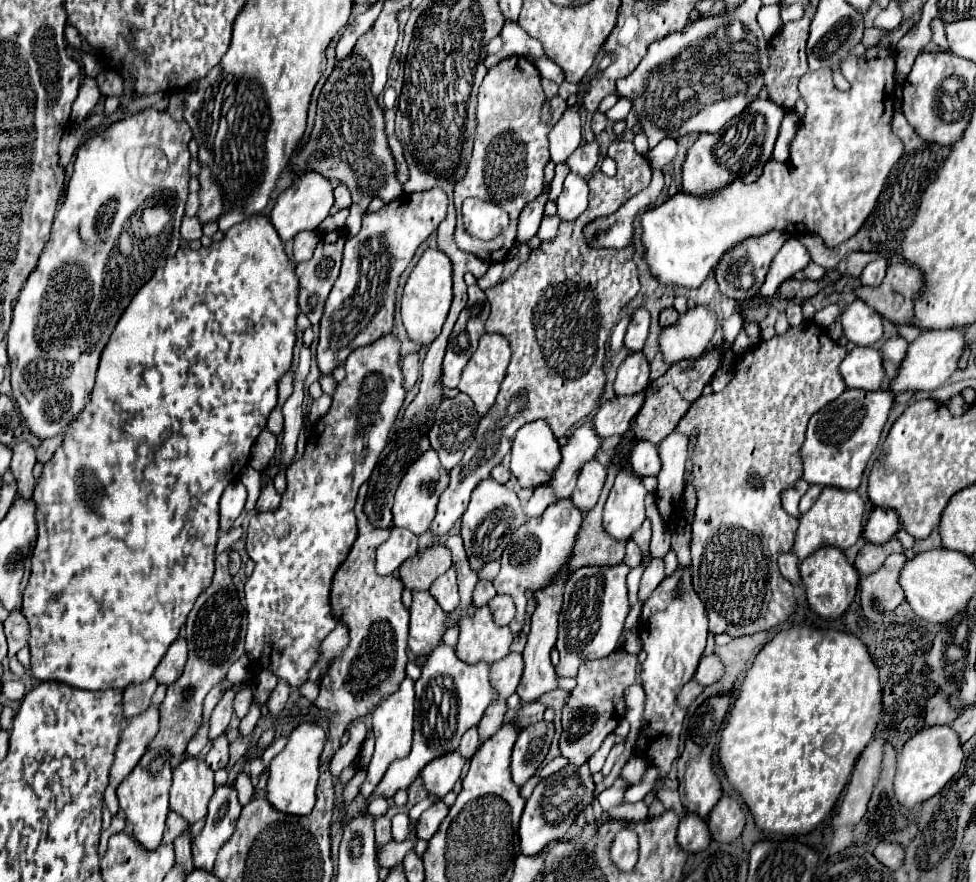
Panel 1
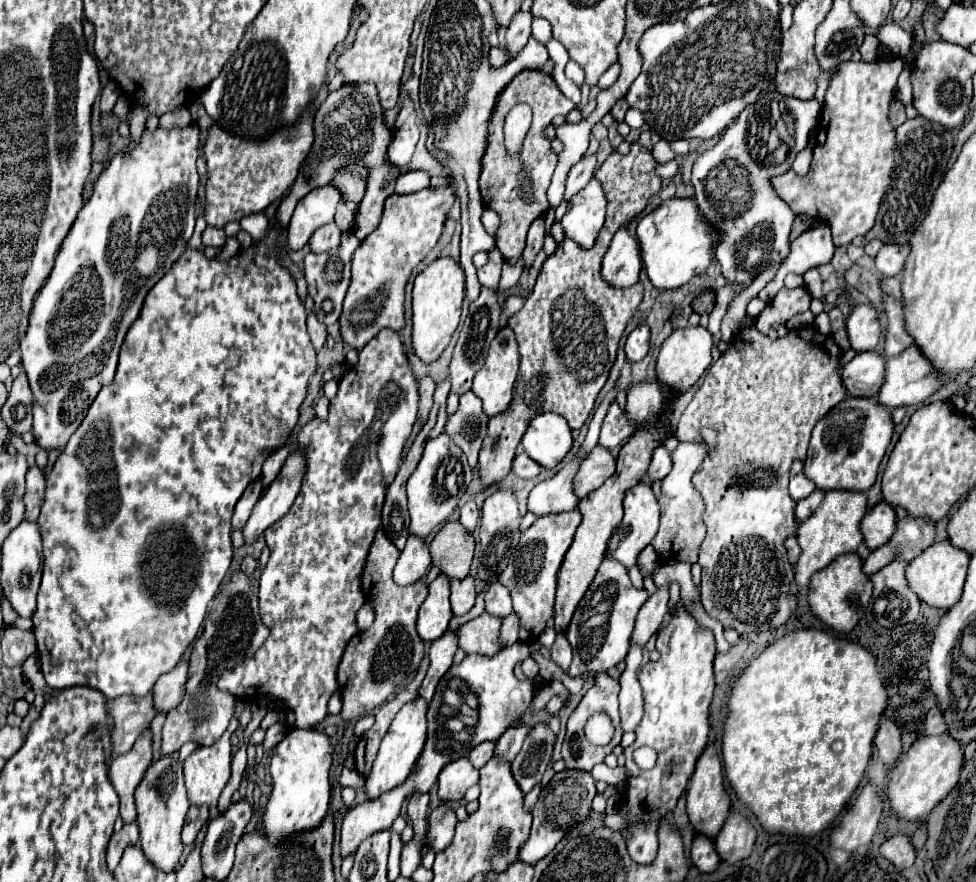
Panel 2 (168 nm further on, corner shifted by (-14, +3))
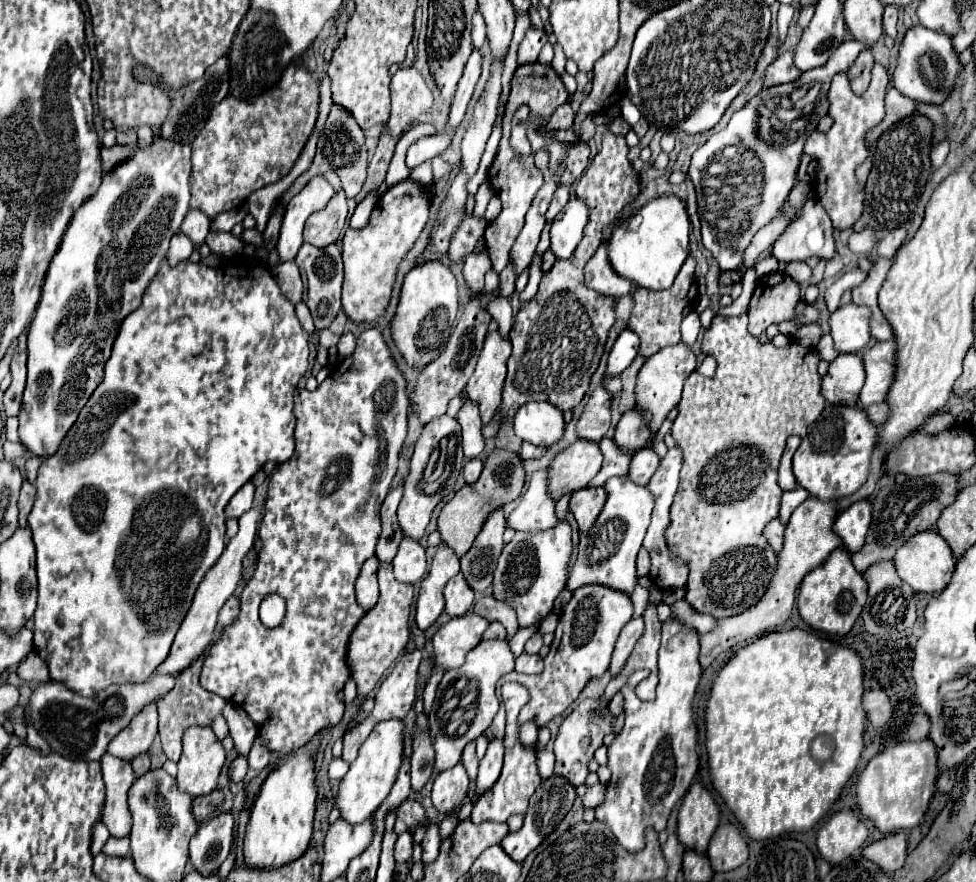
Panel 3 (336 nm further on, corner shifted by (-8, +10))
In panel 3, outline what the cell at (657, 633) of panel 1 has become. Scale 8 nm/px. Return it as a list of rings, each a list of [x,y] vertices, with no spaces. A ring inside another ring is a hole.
[[[681,625],[681,629],[659,649],[659,685],[653,701],[639,701],[635,687],[649,671],[637,671],[621,689],[625,695],[625,725],[609,747],[611,779],[607,797],[595,809],[595,817],[605,821],[623,849],[637,853],[645,847],[643,829],[651,825],[657,833],[665,829],[673,805],[687,793],[695,779],[697,761],[697,723],[693,699],[703,669],[699,665],[699,633]]]

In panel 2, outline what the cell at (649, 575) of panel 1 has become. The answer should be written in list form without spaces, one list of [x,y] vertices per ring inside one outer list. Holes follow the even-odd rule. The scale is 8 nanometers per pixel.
[[[659,588],[639,610],[633,634],[631,634],[631,644],[645,646],[653,634],[657,634],[665,614],[667,614],[667,600],[669,600],[669,590]]]

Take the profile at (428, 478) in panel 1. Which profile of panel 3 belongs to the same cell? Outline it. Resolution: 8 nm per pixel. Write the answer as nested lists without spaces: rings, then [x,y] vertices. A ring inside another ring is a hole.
[[[439,417],[425,425],[421,439],[415,445],[415,453],[411,457],[411,471],[405,479],[405,493],[399,503],[397,519],[403,533],[411,539],[421,539],[425,527],[429,525],[431,513],[437,503],[455,491],[455,483],[463,469],[463,453],[461,453],[461,429],[453,417]]]

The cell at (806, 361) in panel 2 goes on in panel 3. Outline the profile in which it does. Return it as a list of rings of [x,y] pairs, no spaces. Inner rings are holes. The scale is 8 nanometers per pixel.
[[[717,315],[703,335],[703,353],[717,357],[717,371],[713,377],[699,373],[689,375],[679,403],[679,415],[673,421],[671,435],[683,451],[681,485],[671,505],[671,525],[667,529],[667,543],[675,557],[689,563],[687,603],[715,619],[733,617],[753,607],[767,591],[769,581],[777,571],[777,553],[763,535],[765,525],[779,515],[779,501],[783,489],[777,483],[777,469],[785,443],[791,435],[807,433],[807,427],[819,417],[825,407],[821,395],[821,377],[817,365],[821,361],[813,347],[789,339],[785,347],[761,343],[749,335],[745,315],[721,317]]]

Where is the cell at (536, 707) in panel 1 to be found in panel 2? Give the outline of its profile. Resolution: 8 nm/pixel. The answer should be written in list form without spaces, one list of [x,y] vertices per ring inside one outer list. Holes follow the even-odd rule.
[[[521,724],[519,728],[511,728],[507,730],[497,742],[495,742],[495,752],[493,756],[497,756],[503,762],[511,762],[515,758],[515,754],[519,754],[521,744],[525,740],[525,736],[529,734],[531,726],[529,724]]]

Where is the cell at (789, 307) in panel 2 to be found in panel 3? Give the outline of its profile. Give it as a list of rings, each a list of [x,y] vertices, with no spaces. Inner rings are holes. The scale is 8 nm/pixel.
[[[771,273],[757,281],[749,303],[749,331],[755,337],[771,323],[781,323],[793,317],[795,305],[799,303],[799,285],[785,273]]]

